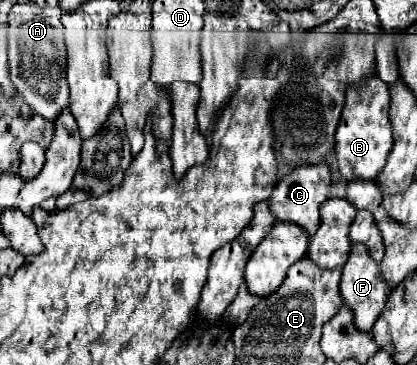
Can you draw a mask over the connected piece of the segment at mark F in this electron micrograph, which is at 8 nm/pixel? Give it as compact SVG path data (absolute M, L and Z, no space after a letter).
M353 244L351 248L351 254L349 254L349 260L345 262L343 266L343 276L341 276L341 284L339 284L339 290L341 290L341 298L345 300L345 306L349 306L355 314L355 324L357 328L369 332L373 322L379 318L379 314L383 312L385 308L385 302L391 294L391 288L389 284L383 280L381 276L381 268L379 264L373 260L373 256L369 254L369 248L365 248L365 244Z

